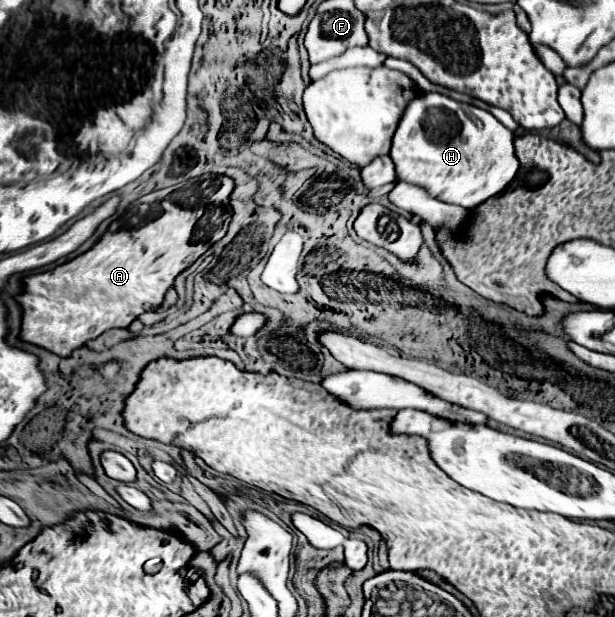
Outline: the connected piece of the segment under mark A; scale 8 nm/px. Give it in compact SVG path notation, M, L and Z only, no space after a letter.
M200 175L190 181L152 191L134 201L98 241L96 247L54 267L52 271L34 273L24 279L26 291L18 297L24 307L22 339L40 345L56 355L68 357L74 349L86 345L108 329L128 327L146 311L154 311L164 303L168 289L174 287L176 277L186 271L198 257L202 257L216 241L226 235L230 225L230 195L234 179L224 175Z

